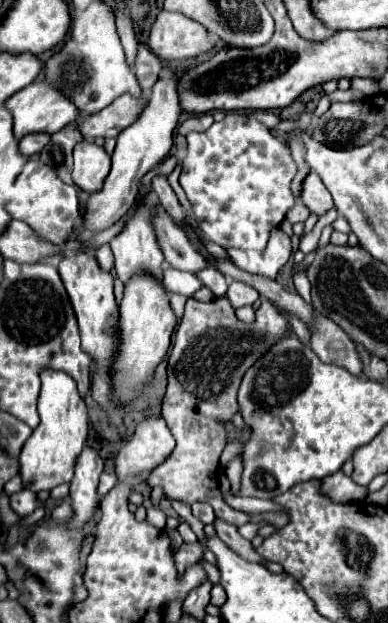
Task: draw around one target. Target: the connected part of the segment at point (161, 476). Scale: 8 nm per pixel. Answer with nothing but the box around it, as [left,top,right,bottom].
[142,295,288,527]

